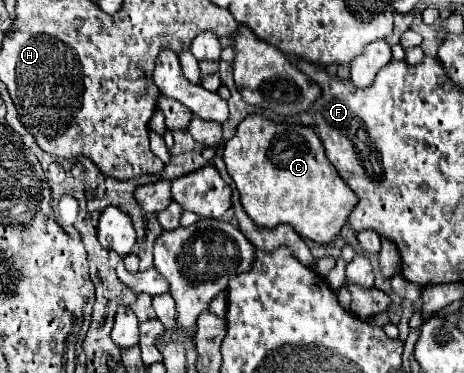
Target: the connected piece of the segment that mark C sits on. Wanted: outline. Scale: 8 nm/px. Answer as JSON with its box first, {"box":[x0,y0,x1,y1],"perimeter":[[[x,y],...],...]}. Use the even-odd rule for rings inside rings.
{"box":[223,114,357,244],"perimeter":[[[249,114],[239,124],[235,136],[225,142],[223,158],[227,172],[239,190],[241,204],[257,226],[273,228],[277,224],[291,224],[303,238],[319,244],[329,244],[339,234],[357,204],[355,192],[341,180],[341,176],[337,176],[335,166],[327,160],[323,142],[315,134],[315,130],[303,124],[279,124],[263,114]]]}

